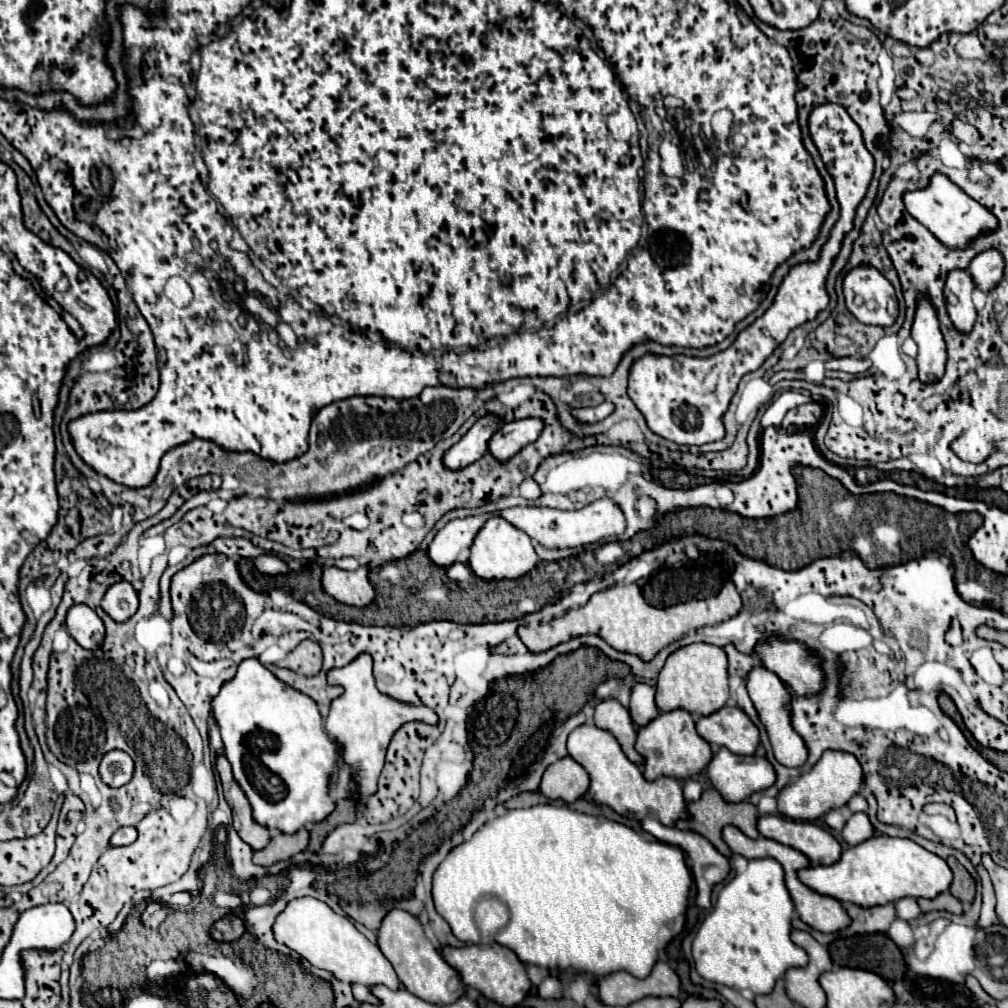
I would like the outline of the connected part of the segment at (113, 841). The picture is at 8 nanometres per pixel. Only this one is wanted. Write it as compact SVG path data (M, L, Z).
M118 828L112 838L110 838L110 846L118 848L118 846L130 846L136 840L136 830L134 828Z

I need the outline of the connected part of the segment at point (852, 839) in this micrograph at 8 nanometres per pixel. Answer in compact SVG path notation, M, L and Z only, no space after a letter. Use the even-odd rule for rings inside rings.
M856 812L848 818L844 830L842 830L842 838L850 844L856 846L858 842L864 842L866 838L874 836L874 828L866 816L866 812Z

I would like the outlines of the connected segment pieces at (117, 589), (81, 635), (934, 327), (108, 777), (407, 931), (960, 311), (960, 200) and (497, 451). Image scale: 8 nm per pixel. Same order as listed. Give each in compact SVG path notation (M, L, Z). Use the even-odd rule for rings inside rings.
M116 582L106 590L102 598L102 608L116 622L124 622L138 610L138 594L130 582Z
M74 604L68 610L66 626L70 636L88 650L98 648L104 640L104 624L100 616L86 604Z
M926 294L916 300L916 314L912 324L912 340L918 344L918 374L922 382L936 382L944 374L946 346L940 332L936 308Z
M122 750L108 752L100 762L100 778L108 786L126 784L132 778L132 770L134 770L132 758Z
M392 908L378 928L378 948L394 966L400 982L414 996L432 1004L450 1004L464 994L464 984L460 974L440 956L440 952L424 936L422 924L406 910Z
M952 270L946 278L944 286L944 298L948 306L948 314L954 322L954 326L962 332L972 330L976 320L976 308L972 304L972 290L974 280L968 274L968 270Z
M936 172L930 178L930 182L924 190L906 192L904 206L920 224L924 224L948 248L968 246L970 238L976 238L982 232L994 230L994 226L998 224L996 218L984 206L980 206L974 198L970 198L962 188L958 188L948 176L944 176L940 172Z
M524 418L524 420L508 422L502 426L502 430L498 430L492 436L492 440L488 442L488 450L500 462L506 462L520 448L534 442L542 430L544 430L544 422L540 418Z

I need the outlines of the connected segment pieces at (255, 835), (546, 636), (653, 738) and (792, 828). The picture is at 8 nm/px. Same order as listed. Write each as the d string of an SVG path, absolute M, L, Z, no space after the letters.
M220 752L216 756L216 768L218 768L220 780L222 780L222 786L224 786L224 796L230 804L230 808L232 808L232 814L234 814L234 828L236 828L238 836L246 844L250 844L254 850L264 848L270 842L270 832L268 832L266 826L258 824L252 818L252 806L250 806L244 790L234 780L232 770L230 770L230 762L226 760L224 752Z
M734 582L724 584L720 594L716 596L710 596L704 600L690 600L690 602L682 602L668 608L654 608L652 604L648 604L638 584L622 584L622 586L614 584L602 592L592 594L584 606L572 608L564 616L554 618L550 622L542 622L538 628L520 626L518 636L530 652L542 652L574 636L598 634L600 638L610 642L610 646L614 646L616 650L638 654L640 658L650 660L654 658L654 654L658 654L658 650L662 650L674 640L680 640L688 630L696 630L706 624L724 622L732 618L734 614L738 614L740 608L742 608L742 598Z
M686 710L662 712L650 724L642 726L636 734L636 750L644 758L644 778L656 780L658 776L688 778L706 768L712 758L710 744L696 732L694 720Z
M760 816L758 832L780 844L800 850L810 864L834 864L840 858L838 840L820 826L796 822L784 816Z

